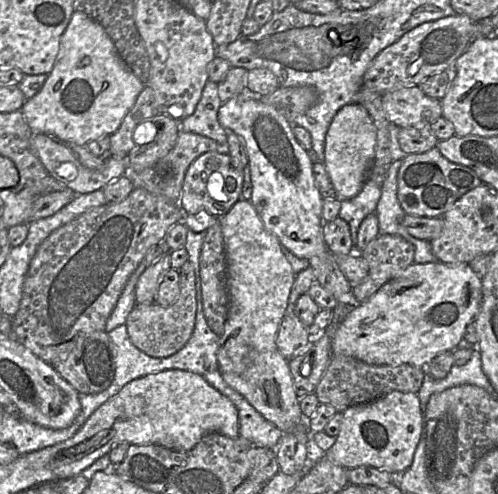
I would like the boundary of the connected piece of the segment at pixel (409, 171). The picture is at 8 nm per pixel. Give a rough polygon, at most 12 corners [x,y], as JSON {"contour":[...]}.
{"contour":[[437,148],[405,156],[397,197],[408,215],[442,217],[482,184]]}

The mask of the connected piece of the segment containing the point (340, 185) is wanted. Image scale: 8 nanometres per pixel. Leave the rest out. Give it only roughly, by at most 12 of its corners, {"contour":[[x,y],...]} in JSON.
{"contour":[[347,104],[325,138],[324,167],[339,201],[361,191],[376,127]]}

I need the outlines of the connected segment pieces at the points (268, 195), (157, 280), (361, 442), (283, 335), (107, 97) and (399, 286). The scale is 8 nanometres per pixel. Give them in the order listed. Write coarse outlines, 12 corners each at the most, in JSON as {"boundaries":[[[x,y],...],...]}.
{"boundaries":[[[248,90],[218,121],[244,141],[251,203],[292,254],[325,250],[324,200],[293,124]],[[169,253],[144,270],[135,287],[136,304],[155,302],[170,268]],[[418,394],[344,410],[324,457],[393,474],[423,435]],[[285,315],[276,336],[289,361],[309,345],[308,328]],[[75,10],[34,133],[86,146],[118,130],[144,86],[103,26]],[[468,263],[412,264],[348,313],[333,355],[425,370],[479,313]]]}

